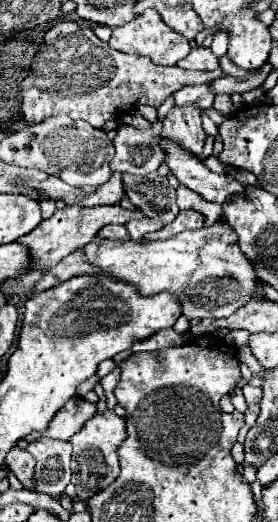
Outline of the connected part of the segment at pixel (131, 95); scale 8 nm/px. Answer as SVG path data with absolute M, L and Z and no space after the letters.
M60 22L44 34L38 52L34 54L30 72L22 82L22 112L28 124L68 114L72 120L84 120L94 128L102 128L108 120L120 118L136 104L150 104L158 108L170 94L184 86L208 84L224 76L226 72L222 68L192 72L178 66L158 66L150 62L150 58L136 58L134 54L112 50L86 26L76 22Z

